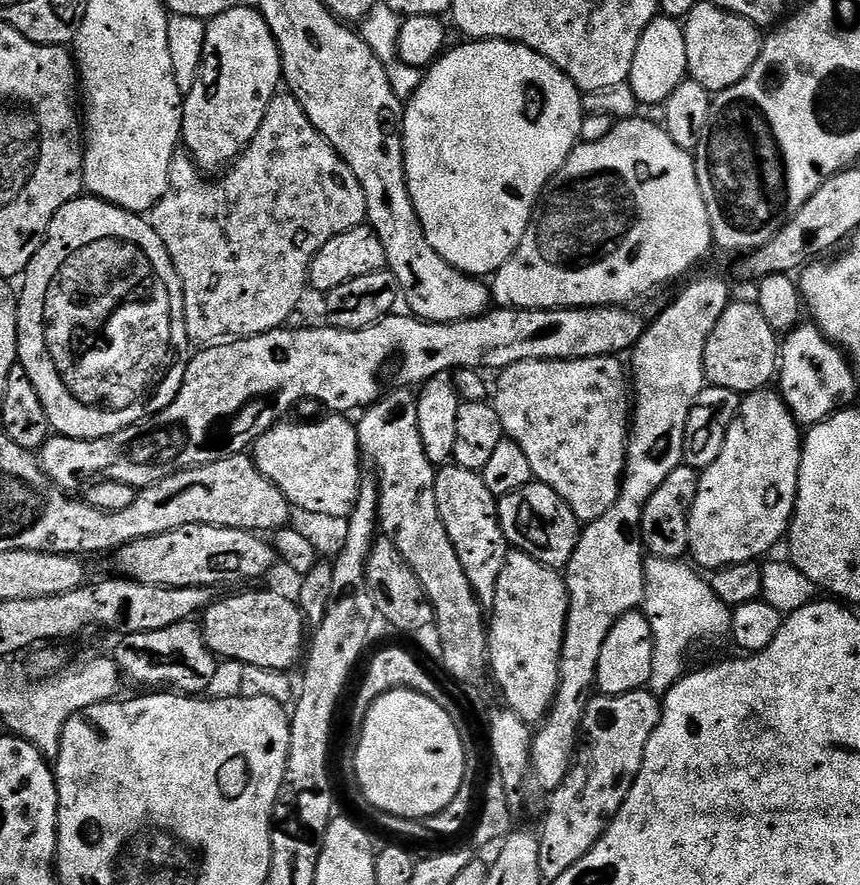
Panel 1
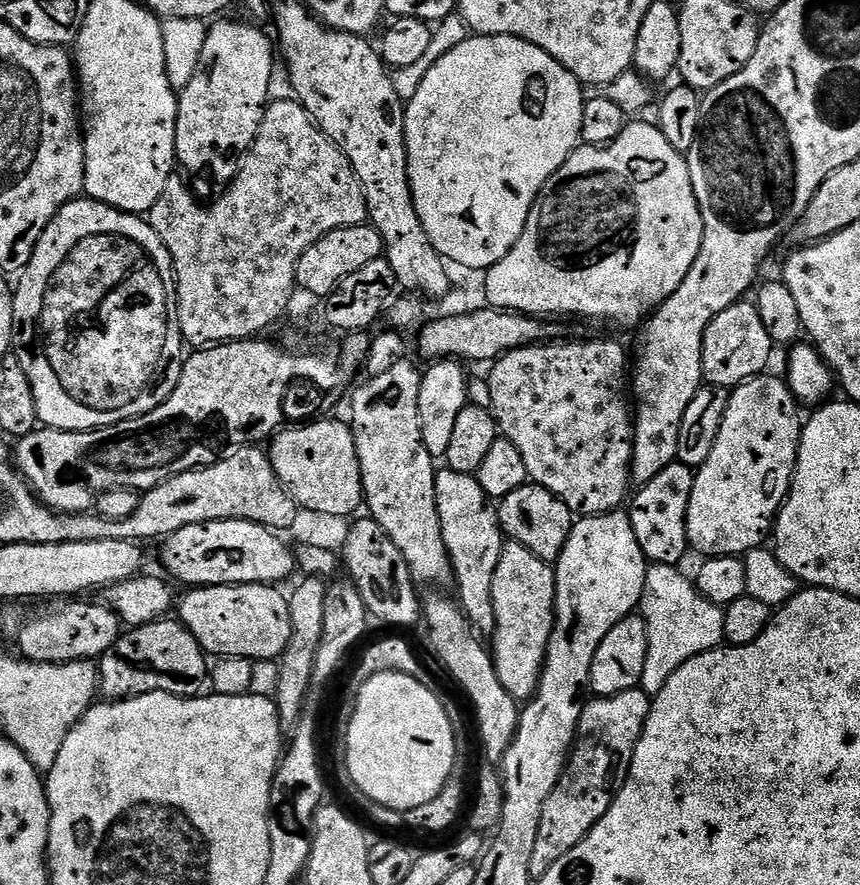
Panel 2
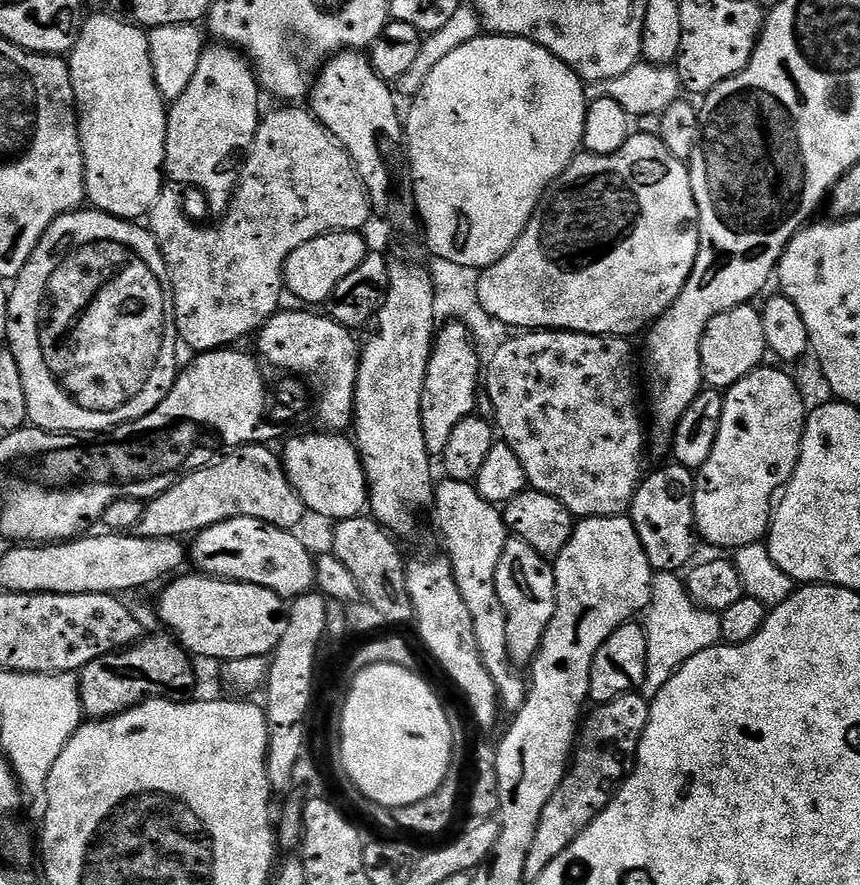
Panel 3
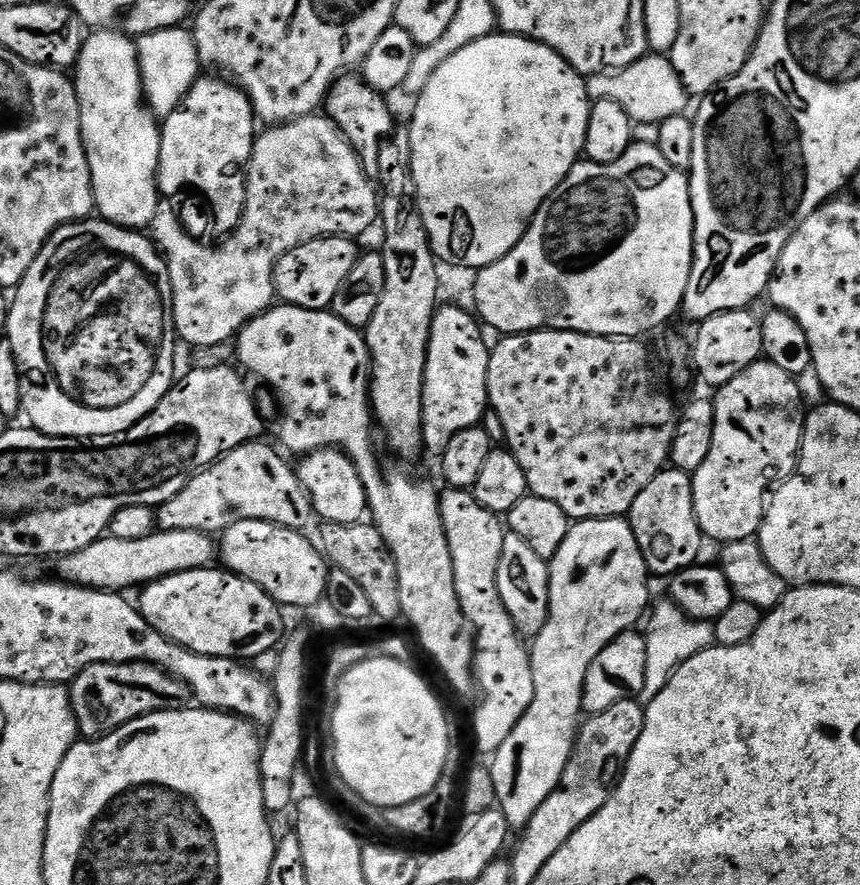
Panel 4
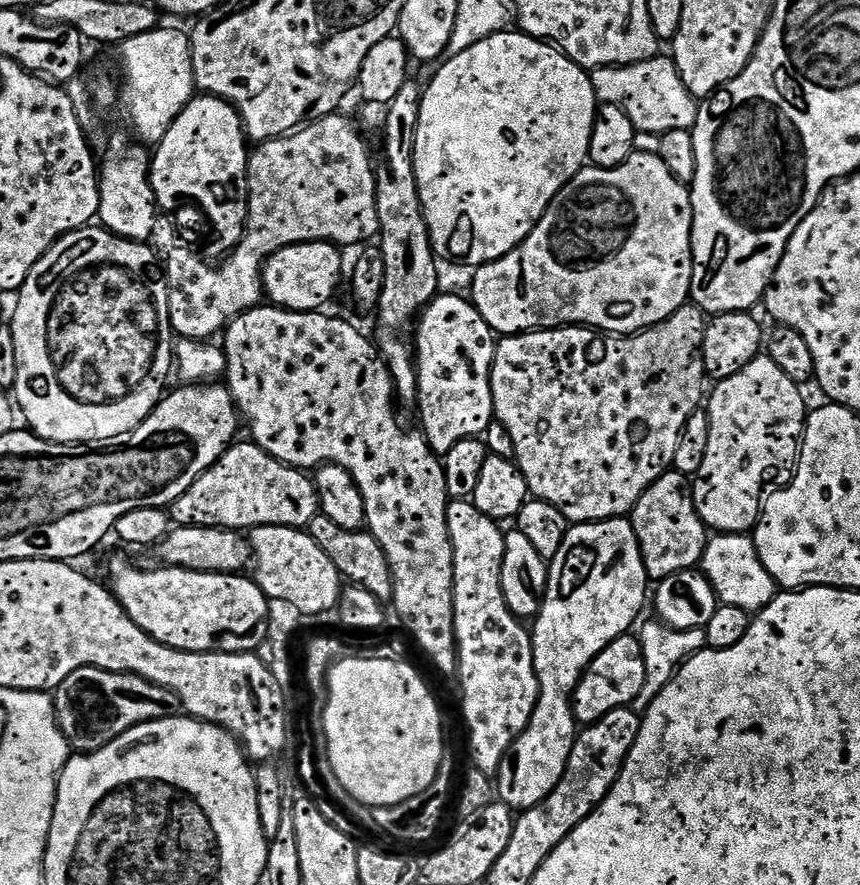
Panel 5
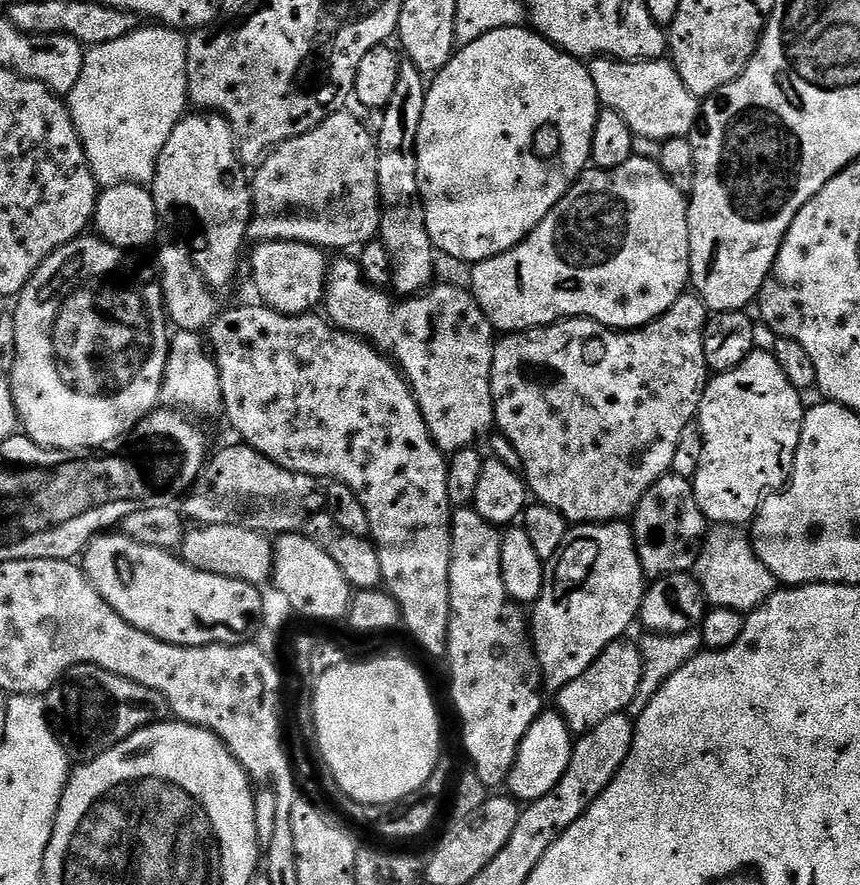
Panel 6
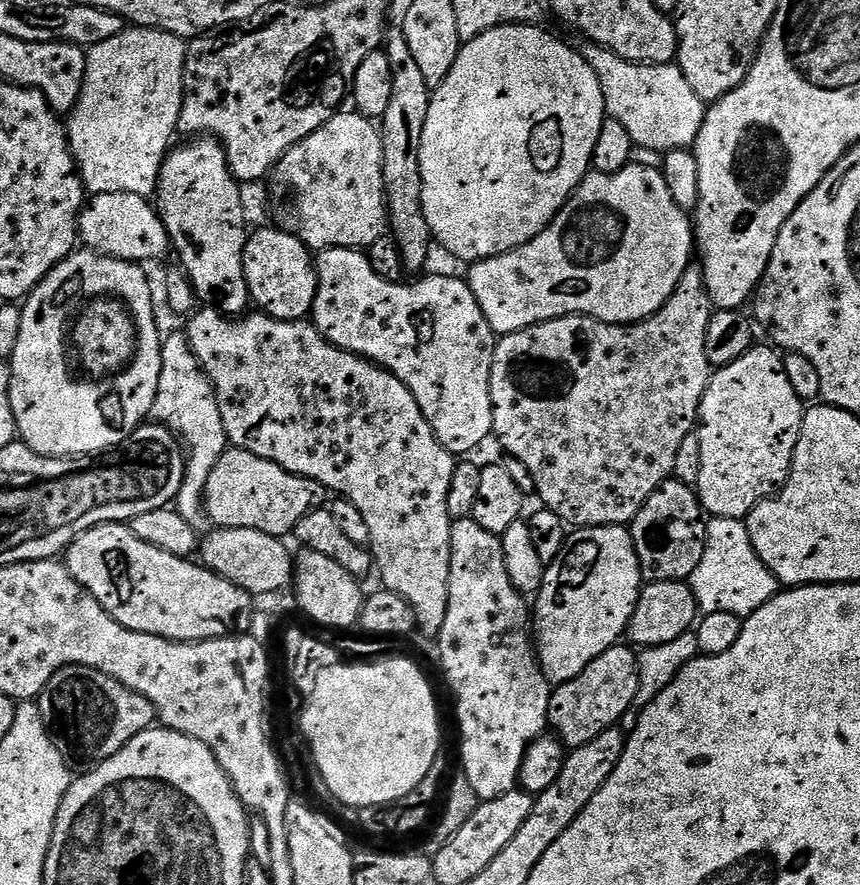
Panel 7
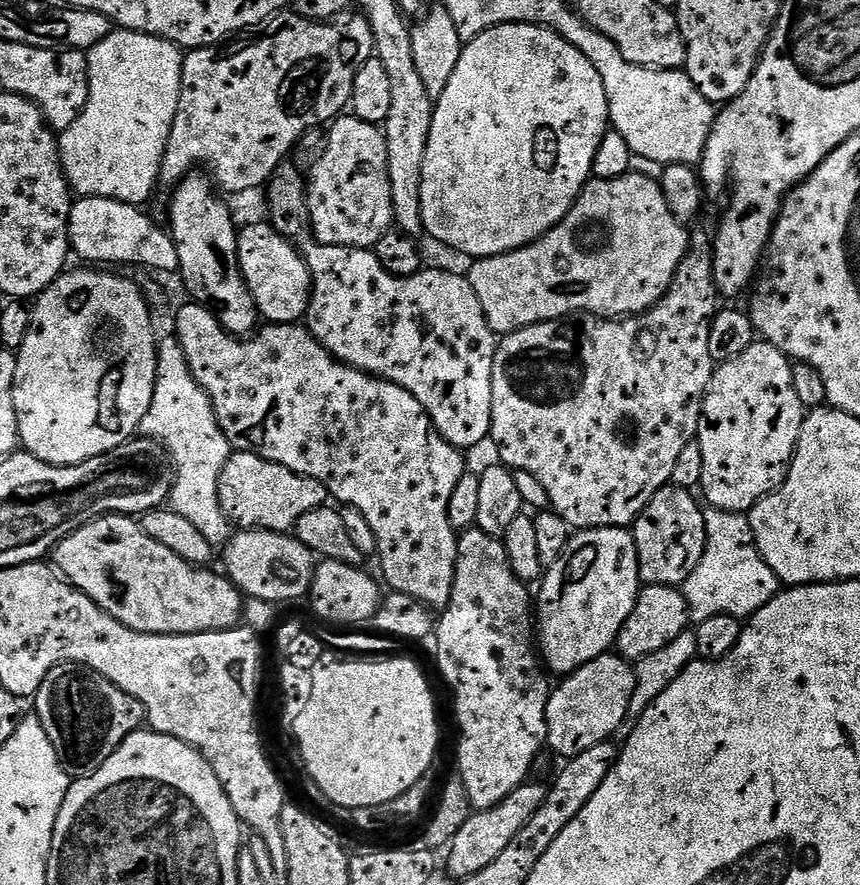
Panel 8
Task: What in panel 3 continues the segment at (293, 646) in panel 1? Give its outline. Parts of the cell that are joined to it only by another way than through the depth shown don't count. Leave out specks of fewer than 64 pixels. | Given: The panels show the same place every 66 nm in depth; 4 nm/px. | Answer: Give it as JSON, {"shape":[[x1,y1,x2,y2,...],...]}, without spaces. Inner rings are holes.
{"shape":[[181,575,176,578,181,580,173,579,160,596,160,620,185,652,196,658,205,656,208,660,223,662,234,658,268,656,278,642,282,642,288,621,285,597,262,586,242,584,239,580,195,575]]}

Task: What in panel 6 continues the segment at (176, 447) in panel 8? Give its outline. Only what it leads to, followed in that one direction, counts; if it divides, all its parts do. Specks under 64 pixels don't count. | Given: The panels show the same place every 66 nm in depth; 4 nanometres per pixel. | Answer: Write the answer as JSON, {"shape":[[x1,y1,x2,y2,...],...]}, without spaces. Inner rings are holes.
{"shape":[[198,332,171,333,168,341,168,361,166,374,160,391,160,404,165,408,183,410,188,414,201,412,204,416,220,416,224,410,224,395,220,370,215,355,210,351,205,337]]}

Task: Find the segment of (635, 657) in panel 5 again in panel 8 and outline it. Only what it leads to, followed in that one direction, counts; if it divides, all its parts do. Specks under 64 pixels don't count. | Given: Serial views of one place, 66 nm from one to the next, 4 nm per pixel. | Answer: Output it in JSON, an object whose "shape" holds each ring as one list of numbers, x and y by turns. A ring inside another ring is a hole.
{"shape":[[605,654,567,673,561,680,564,681,548,694,547,747,563,758,571,758,590,750,590,746,609,743,612,735,619,733,626,710,630,710,630,698,636,685,635,667,619,654]]}

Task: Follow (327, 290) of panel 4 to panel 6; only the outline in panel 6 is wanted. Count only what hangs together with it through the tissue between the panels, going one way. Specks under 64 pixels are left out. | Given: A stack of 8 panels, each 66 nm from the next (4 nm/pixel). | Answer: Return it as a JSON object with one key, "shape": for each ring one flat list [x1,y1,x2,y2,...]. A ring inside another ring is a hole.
{"shape":[[265,240,253,248,252,284,264,307,287,316,302,316,321,307,330,267,325,249,293,240]]}

